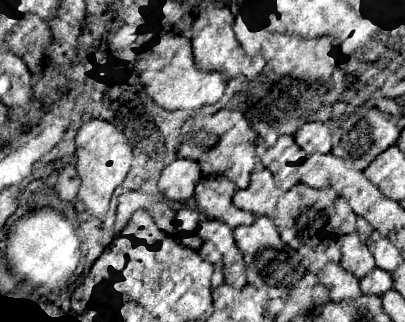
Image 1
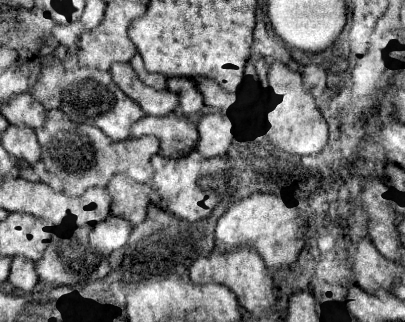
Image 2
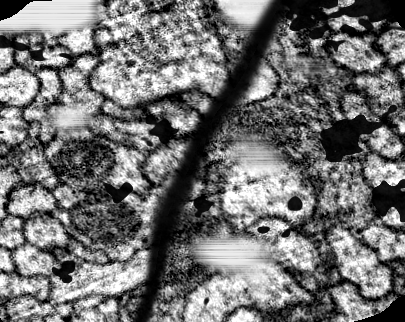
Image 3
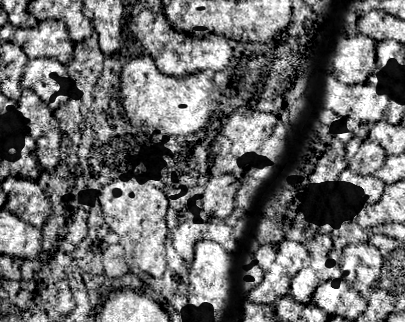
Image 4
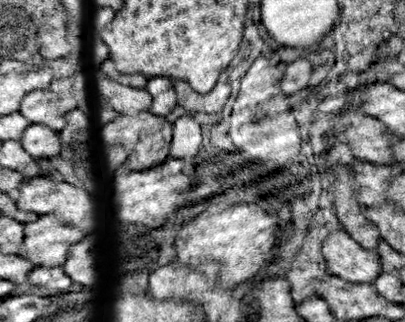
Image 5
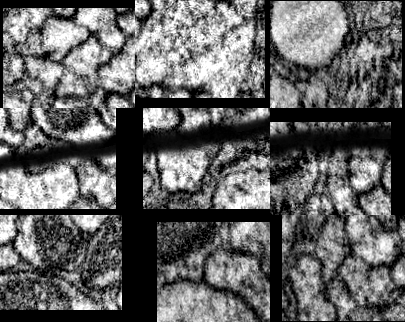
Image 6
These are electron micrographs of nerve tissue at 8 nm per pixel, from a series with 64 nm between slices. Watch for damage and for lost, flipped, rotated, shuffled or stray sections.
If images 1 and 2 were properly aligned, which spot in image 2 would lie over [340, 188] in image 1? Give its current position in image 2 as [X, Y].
[67, 198]

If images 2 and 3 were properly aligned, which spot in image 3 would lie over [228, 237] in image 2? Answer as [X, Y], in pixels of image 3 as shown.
[240, 210]

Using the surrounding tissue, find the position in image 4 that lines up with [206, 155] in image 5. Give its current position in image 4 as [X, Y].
[200, 178]

